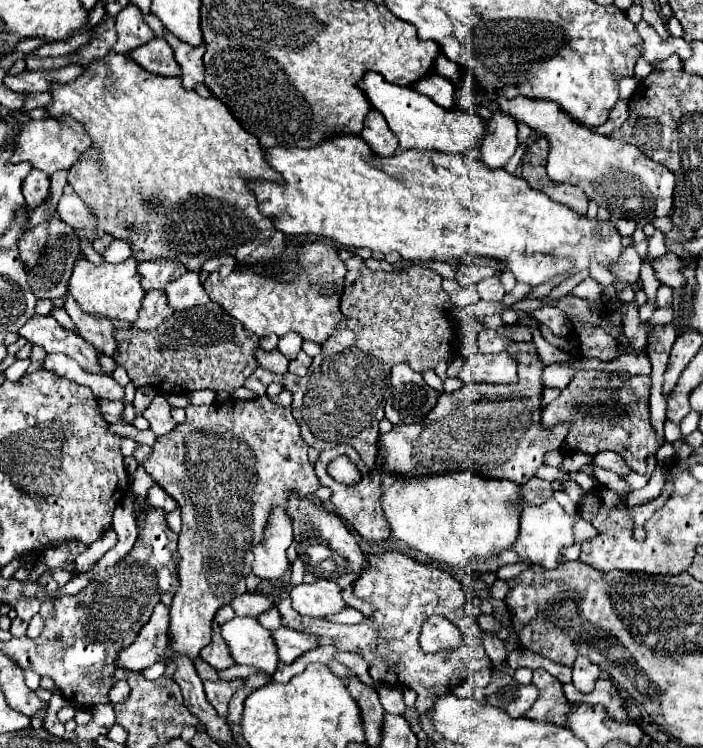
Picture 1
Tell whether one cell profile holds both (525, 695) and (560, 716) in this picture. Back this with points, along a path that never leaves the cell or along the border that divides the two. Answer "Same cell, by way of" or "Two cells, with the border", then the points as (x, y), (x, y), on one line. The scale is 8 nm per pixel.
Two cells, with the border (525, 717), (526, 712), (530, 710), (530, 708), (533, 706), (533, 703), (536, 702), (537, 699)

